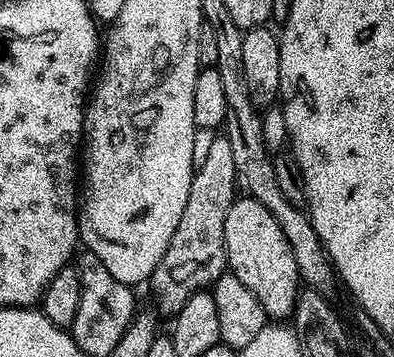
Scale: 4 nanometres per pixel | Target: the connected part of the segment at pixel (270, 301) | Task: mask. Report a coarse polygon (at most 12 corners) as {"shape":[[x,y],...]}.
{"shape":[[256,198],[224,218],[229,271],[271,321],[298,301],[292,246]]}

